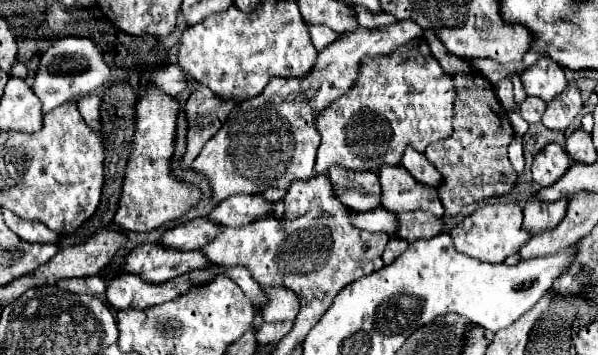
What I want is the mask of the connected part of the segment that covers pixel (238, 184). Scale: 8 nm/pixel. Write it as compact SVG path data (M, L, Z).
M399 20L377 30L357 28L351 34L343 34L319 52L315 68L305 78L271 78L263 94L237 104L223 128L195 158L191 164L193 170L211 180L217 202L235 194L261 194L269 188L287 188L293 180L311 178L315 174L315 154L321 140L315 128L319 112L355 84L365 58L387 56L421 36L423 30L411 20Z

